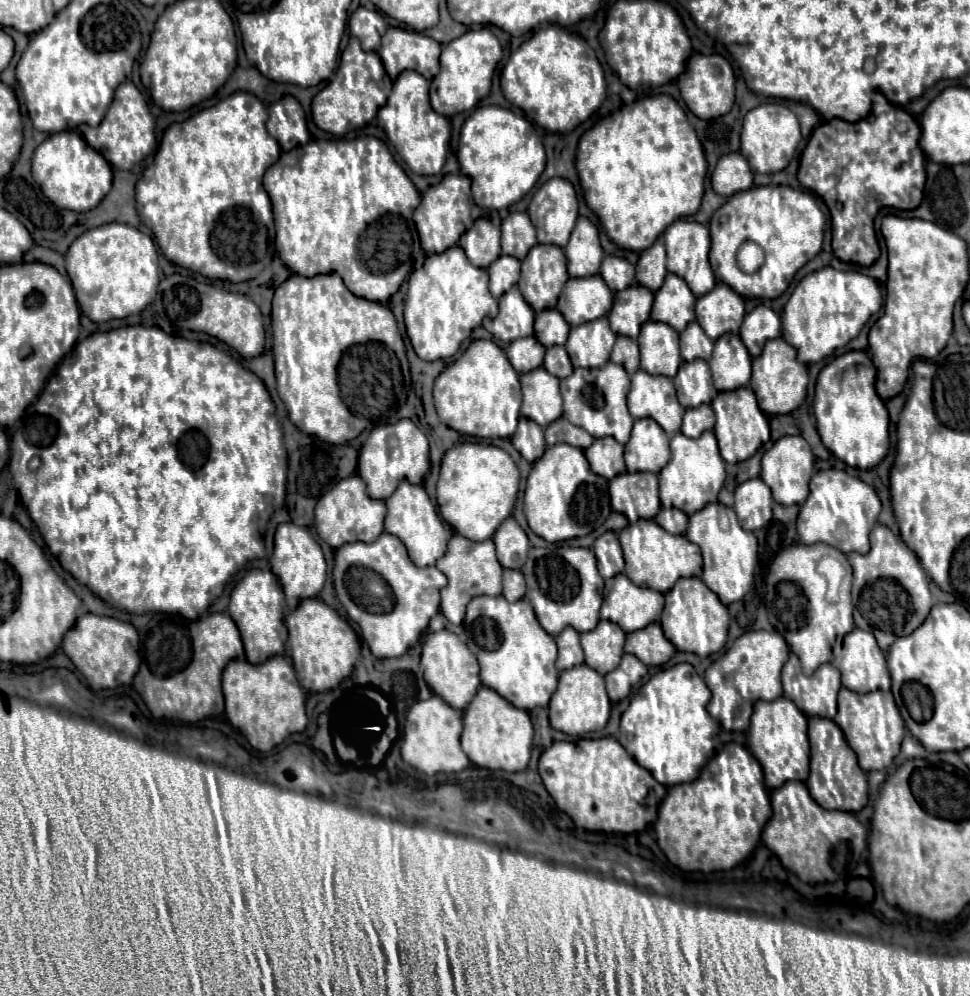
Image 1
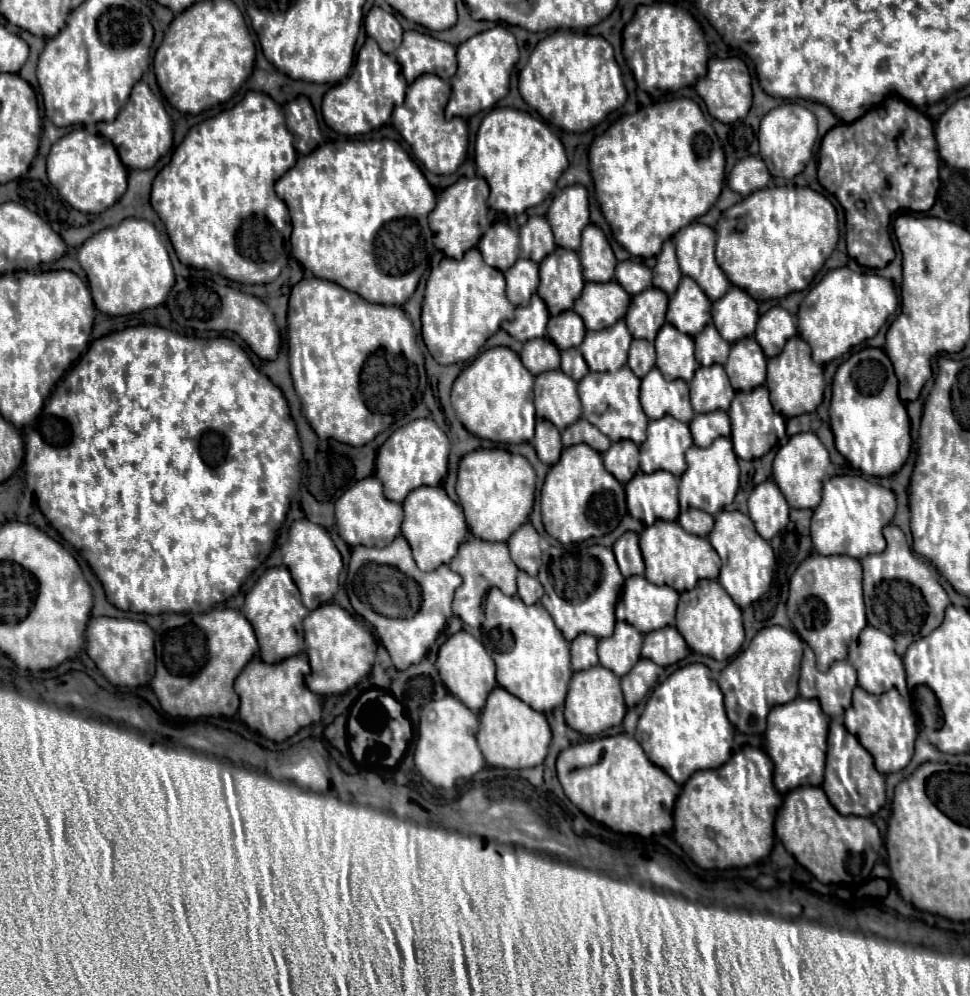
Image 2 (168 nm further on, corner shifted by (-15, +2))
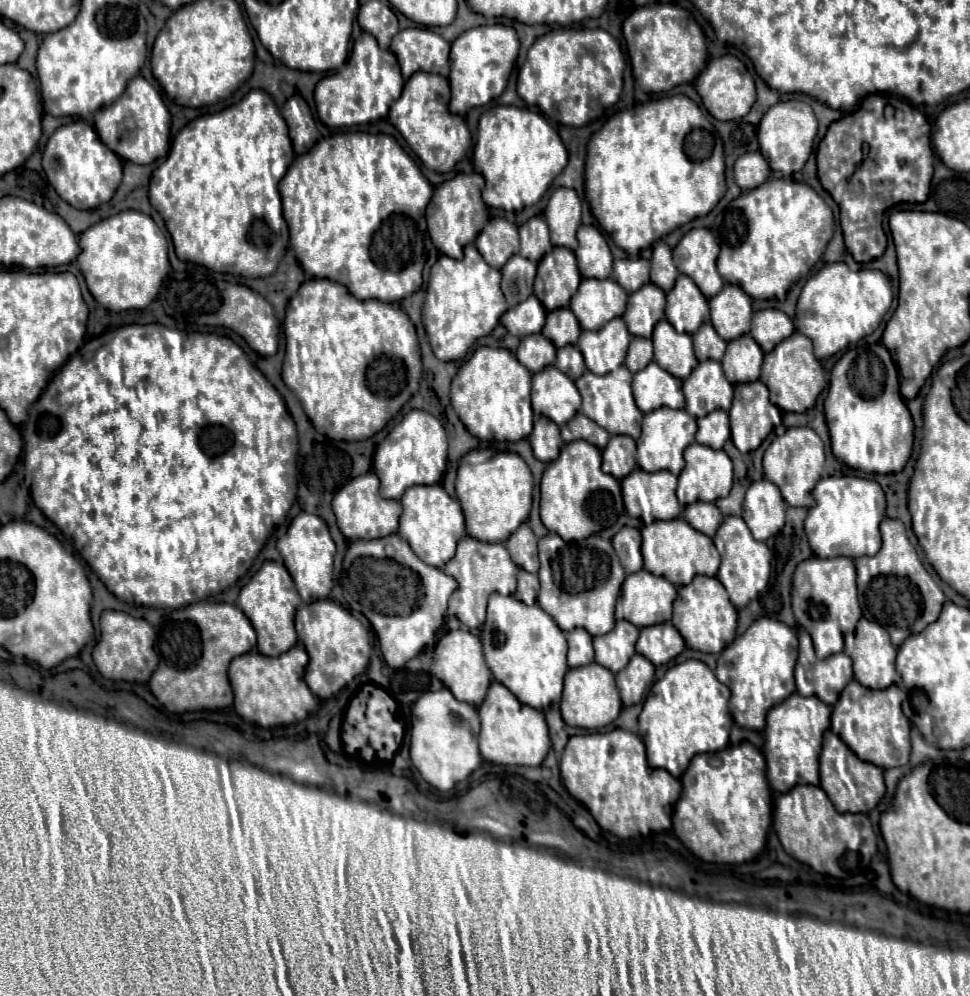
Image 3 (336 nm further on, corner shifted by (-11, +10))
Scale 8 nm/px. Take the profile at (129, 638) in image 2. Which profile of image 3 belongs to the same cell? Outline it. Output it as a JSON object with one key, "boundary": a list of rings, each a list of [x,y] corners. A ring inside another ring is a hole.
{"boundary":[[[103,611],[99,619],[101,637],[93,647],[93,661],[99,673],[113,681],[141,681],[145,683],[155,671],[159,659],[153,649],[155,629],[145,621],[123,611]]]}

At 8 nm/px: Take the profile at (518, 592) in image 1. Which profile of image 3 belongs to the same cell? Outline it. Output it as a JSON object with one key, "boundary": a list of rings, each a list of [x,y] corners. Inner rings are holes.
{"boundary":[[[519,569],[515,597],[519,601],[523,601],[525,605],[533,605],[537,593],[539,593],[539,579],[537,579],[537,575],[535,573],[527,573],[525,569]]]}

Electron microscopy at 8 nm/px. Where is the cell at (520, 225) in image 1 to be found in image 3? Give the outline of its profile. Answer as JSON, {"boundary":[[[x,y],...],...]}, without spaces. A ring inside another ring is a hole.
{"boundary":[[[531,217],[527,223],[519,227],[519,237],[521,237],[521,249],[519,255],[527,257],[529,261],[539,261],[545,253],[553,249],[549,241],[549,229],[543,217]]]}

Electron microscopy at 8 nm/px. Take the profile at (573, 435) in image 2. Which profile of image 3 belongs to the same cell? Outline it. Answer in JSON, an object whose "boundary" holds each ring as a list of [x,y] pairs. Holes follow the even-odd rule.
{"boundary":[[[579,413],[579,415],[573,417],[567,425],[561,427],[561,437],[563,437],[565,443],[575,441],[575,439],[585,439],[585,441],[597,445],[599,449],[603,449],[603,447],[607,445],[609,433],[607,433],[603,427],[595,425],[595,423],[593,423],[591,419],[587,419],[585,415]]]}

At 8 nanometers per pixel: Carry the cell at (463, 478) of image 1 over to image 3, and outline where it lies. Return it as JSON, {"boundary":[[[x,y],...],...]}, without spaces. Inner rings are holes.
{"boundary":[[[483,447],[461,457],[455,491],[463,507],[467,533],[479,541],[503,543],[529,517],[533,477],[519,453]]]}

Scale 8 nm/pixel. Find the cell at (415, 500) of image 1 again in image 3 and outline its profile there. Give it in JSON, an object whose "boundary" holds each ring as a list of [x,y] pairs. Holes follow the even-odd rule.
{"boundary":[[[413,485],[401,497],[403,515],[399,519],[399,537],[403,537],[413,553],[427,565],[443,567],[453,555],[457,541],[465,535],[465,521],[457,499],[447,495],[441,485]]]}

